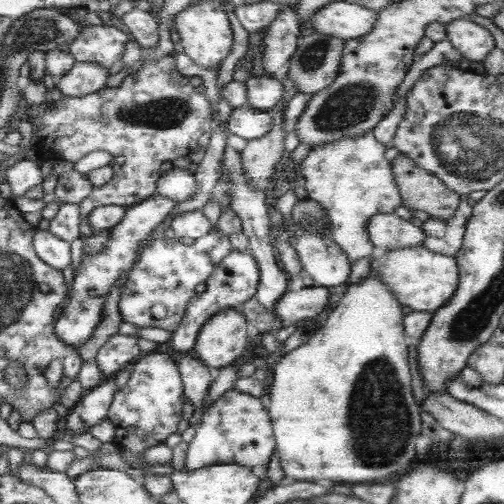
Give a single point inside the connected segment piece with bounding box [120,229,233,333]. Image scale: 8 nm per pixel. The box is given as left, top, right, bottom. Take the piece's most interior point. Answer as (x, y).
(167, 271)

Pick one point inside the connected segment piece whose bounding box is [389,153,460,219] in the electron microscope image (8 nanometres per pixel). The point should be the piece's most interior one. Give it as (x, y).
(419, 190)

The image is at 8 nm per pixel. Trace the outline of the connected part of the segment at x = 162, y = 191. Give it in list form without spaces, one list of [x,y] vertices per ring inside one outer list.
[[[167,166],[158,180],[158,194],[177,202],[192,199],[195,196],[195,189],[195,175],[189,169]]]

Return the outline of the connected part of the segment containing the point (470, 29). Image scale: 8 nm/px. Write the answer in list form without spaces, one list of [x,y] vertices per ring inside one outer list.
[[[469,18],[450,20],[444,24],[445,39],[469,61],[483,60],[493,45],[491,33]]]

